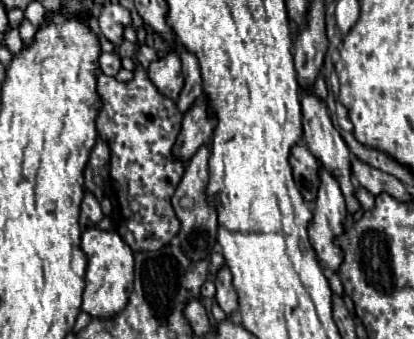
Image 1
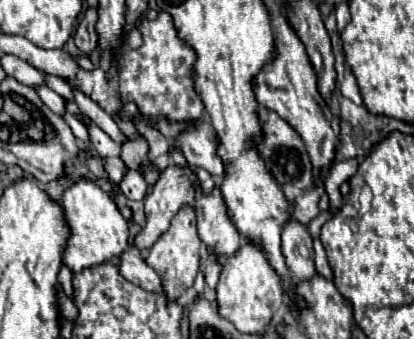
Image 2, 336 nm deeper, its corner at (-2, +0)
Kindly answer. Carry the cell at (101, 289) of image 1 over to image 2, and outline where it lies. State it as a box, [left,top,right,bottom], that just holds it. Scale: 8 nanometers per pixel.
[61,179,129,273]

